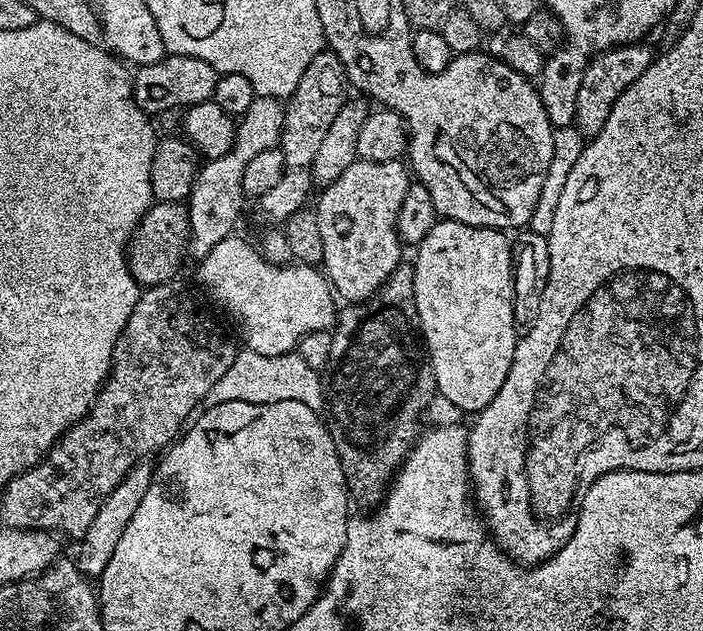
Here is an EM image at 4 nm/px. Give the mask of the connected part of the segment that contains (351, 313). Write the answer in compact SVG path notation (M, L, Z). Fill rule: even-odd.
M401 263L371 300L352 302L347 307L345 312L343 309L339 313L334 328L330 362L326 369L327 383L324 384L323 411L326 413L328 433L338 450L338 462L342 464L349 497L355 503L357 500L360 504L376 506L383 501L400 465L421 435L420 410L438 394L432 362L418 331L413 265Z

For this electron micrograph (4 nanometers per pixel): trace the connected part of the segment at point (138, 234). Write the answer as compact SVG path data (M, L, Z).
M153 203L148 213L140 219L136 231L128 246L128 268L137 284L144 288L153 288L177 279L180 263L188 252L188 209L183 203Z

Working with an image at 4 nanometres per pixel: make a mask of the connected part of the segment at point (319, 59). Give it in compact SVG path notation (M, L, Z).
M331 50L320 52L310 62L310 66L306 66L306 74L302 74L298 86L287 101L278 145L289 169L311 169L334 118L338 118L338 110L346 103L344 88L346 89L344 67Z

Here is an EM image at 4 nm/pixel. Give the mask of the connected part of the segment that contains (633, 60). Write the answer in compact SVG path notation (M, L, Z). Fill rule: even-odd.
M648 42L621 44L597 55L584 70L584 77L578 86L578 102L574 127L585 138L591 138L606 126L606 118L610 118L610 110L614 110L614 102L623 92L652 65L654 51Z

